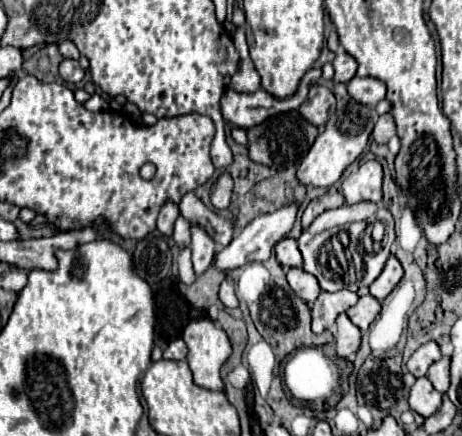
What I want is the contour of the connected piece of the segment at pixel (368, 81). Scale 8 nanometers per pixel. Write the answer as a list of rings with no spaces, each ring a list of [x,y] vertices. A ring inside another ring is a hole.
[[[353,76],[347,82],[347,92],[355,102],[361,102],[365,106],[375,106],[379,100],[385,98],[385,84],[377,78],[361,78]]]

